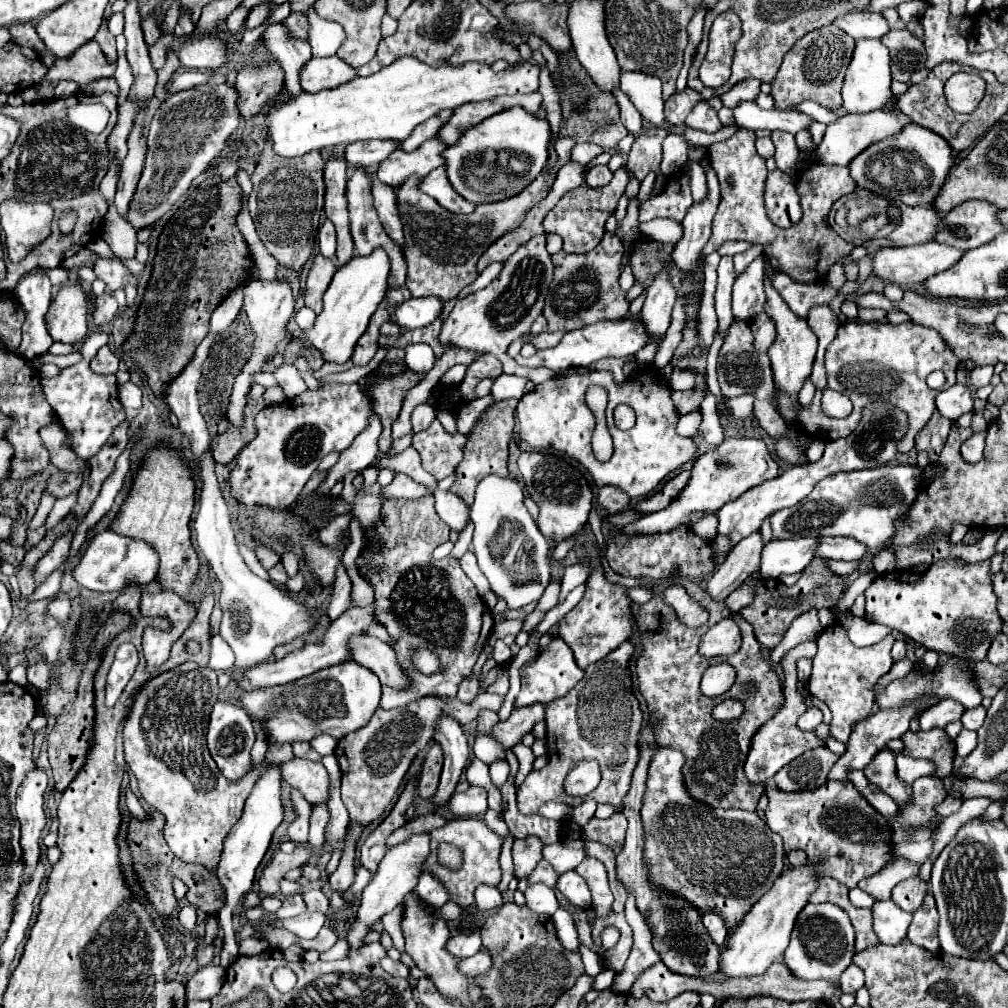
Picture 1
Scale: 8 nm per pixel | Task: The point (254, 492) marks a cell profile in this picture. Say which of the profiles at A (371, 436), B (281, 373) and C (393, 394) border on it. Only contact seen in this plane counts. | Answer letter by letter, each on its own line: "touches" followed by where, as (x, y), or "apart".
A: touches (360, 433)
B: touches (297, 395)
C: touches (366, 396)

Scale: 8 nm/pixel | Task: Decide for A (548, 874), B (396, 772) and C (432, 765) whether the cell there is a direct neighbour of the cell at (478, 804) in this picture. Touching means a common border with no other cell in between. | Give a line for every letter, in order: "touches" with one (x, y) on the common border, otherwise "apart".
A: apart
B: apart
C: apart

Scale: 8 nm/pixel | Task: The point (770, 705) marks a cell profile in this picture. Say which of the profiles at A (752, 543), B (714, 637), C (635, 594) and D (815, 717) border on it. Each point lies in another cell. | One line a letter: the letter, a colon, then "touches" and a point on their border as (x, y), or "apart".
A: touches (711, 596)
B: touches (713, 625)
C: touches (646, 601)
D: apart

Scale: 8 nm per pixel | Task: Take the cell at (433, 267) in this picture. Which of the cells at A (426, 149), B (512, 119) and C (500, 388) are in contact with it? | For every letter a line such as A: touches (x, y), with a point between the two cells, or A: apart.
A: touches (408, 180)
B: touches (513, 196)
C: apart

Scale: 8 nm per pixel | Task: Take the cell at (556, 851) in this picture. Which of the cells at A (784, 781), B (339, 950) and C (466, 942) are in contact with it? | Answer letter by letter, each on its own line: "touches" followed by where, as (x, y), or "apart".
A: apart
B: apart
C: apart

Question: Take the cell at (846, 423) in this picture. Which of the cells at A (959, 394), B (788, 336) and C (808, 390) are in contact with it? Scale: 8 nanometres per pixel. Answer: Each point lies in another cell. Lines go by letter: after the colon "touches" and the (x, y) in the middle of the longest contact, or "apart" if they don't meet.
A: touches (935, 398)
B: touches (796, 417)
C: touches (811, 402)

